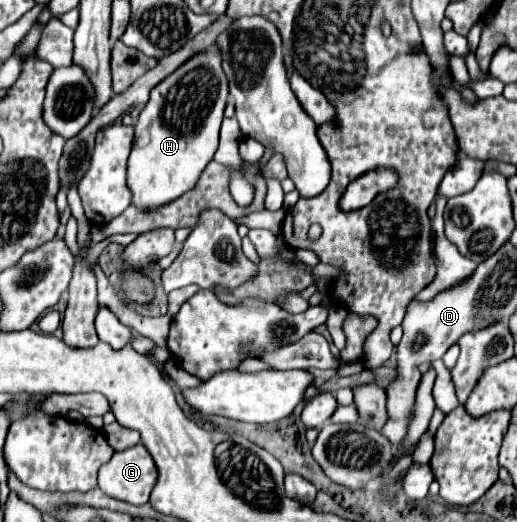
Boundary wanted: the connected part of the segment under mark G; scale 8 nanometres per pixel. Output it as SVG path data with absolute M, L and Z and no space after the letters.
M139 443L115 451L111 461L99 469L99 489L113 499L143 505L149 501L155 477L155 463L149 451Z

